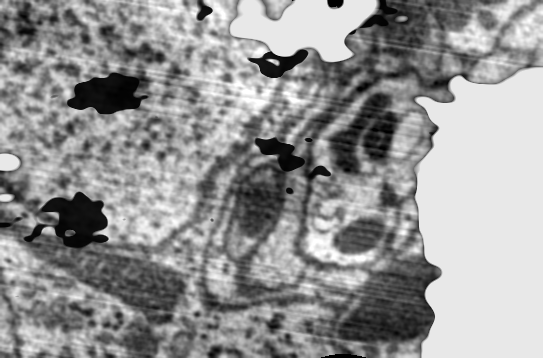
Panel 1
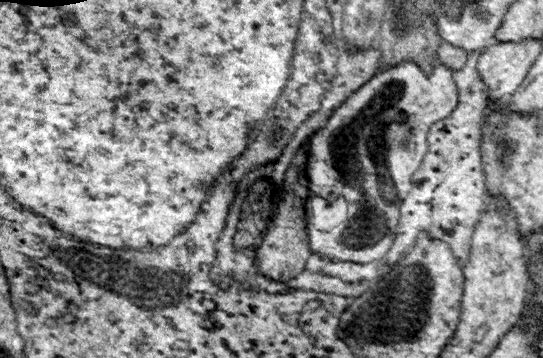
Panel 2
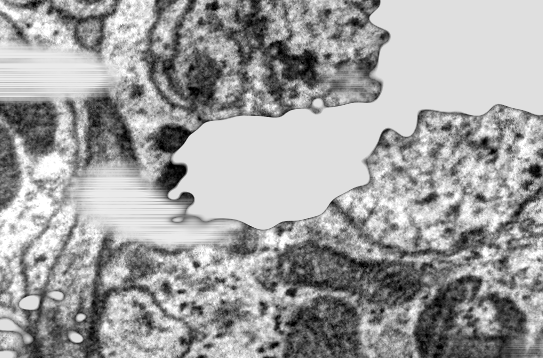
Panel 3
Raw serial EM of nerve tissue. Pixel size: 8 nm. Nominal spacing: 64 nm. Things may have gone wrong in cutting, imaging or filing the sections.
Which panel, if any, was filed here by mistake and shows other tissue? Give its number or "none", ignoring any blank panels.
none

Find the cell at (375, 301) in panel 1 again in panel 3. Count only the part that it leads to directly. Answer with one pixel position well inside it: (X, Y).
(131, 332)

